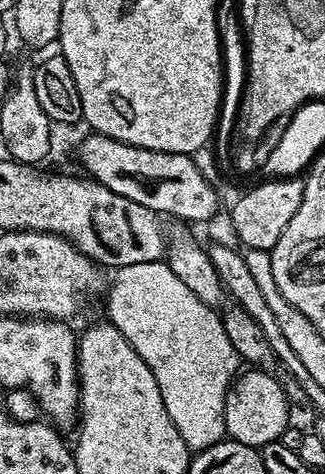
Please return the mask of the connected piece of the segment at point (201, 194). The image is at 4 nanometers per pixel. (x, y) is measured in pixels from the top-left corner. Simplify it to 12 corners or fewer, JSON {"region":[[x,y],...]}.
{"region":[[87,134],[82,171],[164,217],[207,220],[216,185],[185,152]]}

